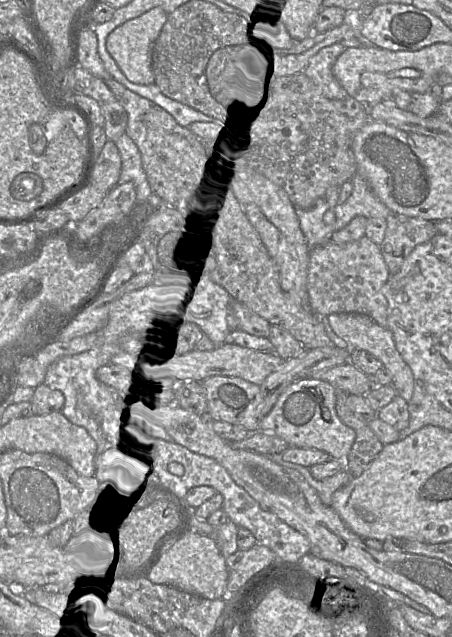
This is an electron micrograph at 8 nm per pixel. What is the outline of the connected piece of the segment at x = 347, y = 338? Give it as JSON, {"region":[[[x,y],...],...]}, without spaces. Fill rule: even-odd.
{"region":[[[335,313],[327,316],[327,319],[333,332],[348,344],[349,350],[359,349],[367,351],[381,361],[384,368],[392,376],[392,385],[397,395],[407,402],[412,398],[414,391],[413,373],[397,350],[393,335],[387,327],[379,325],[369,316],[358,313]]]}

